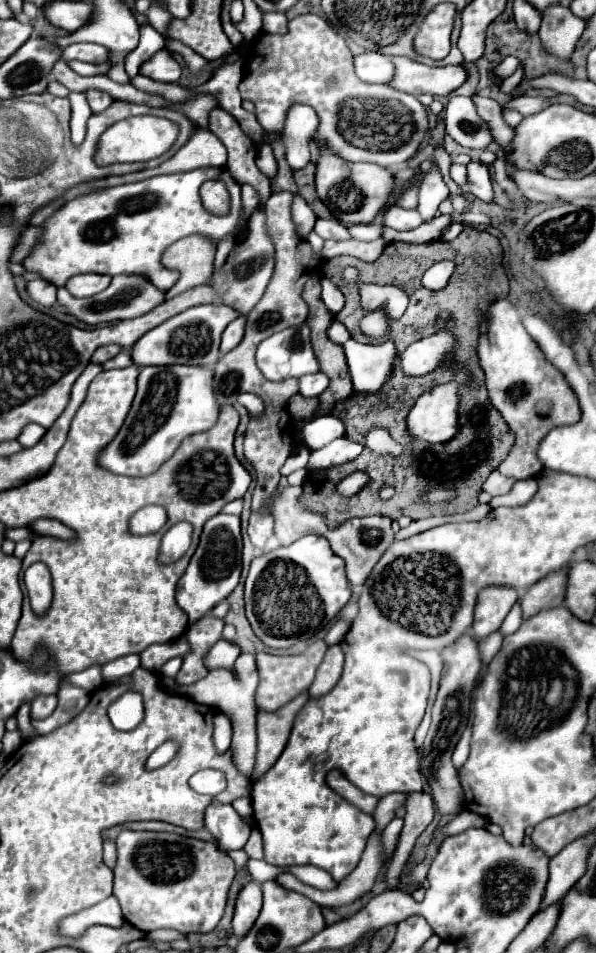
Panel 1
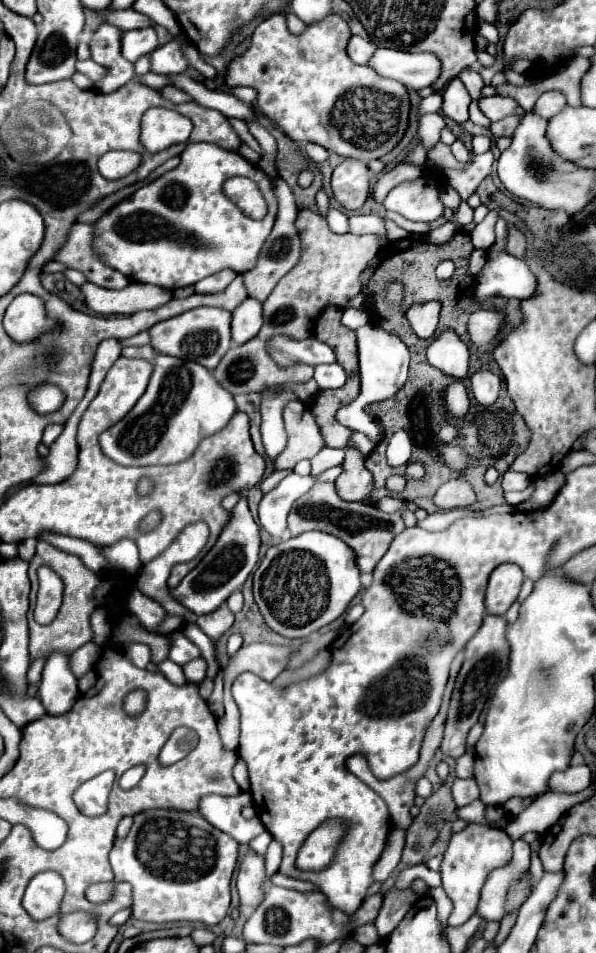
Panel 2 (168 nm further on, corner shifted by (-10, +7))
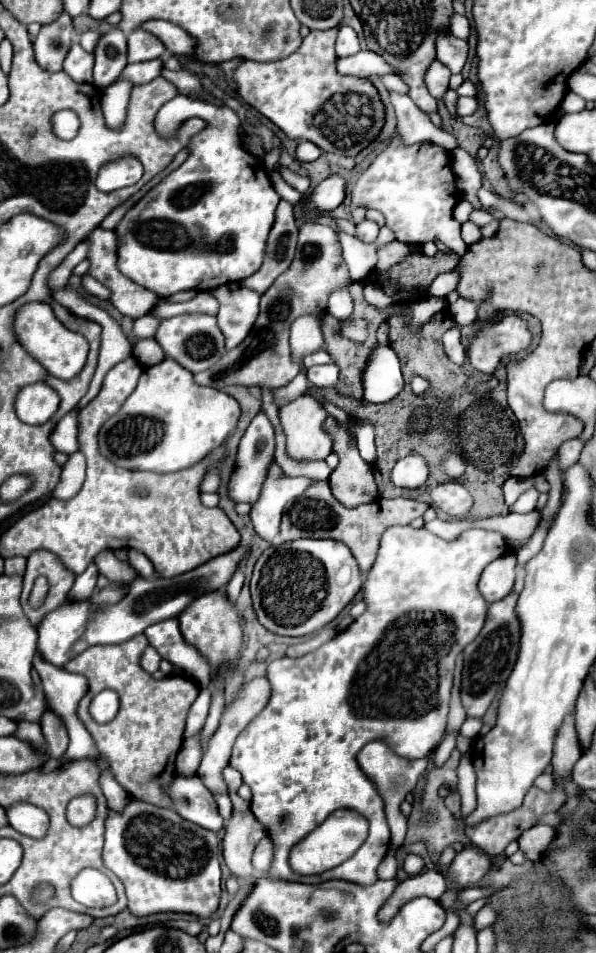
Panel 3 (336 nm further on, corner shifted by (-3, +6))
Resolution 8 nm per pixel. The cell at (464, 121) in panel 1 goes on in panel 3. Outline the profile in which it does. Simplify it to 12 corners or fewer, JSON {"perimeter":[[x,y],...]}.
{"perimeter":[[435,59],[425,71],[425,85],[435,99],[449,89],[449,67]]}

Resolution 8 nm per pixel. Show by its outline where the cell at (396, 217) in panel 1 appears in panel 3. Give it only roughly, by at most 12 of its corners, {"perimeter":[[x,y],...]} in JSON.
{"perimeter":[[393,139],[351,187],[401,243],[459,257],[447,149]]}

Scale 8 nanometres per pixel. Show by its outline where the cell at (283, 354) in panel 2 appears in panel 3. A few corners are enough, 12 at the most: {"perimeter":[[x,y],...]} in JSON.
{"perimeter":[[321,349],[305,357],[305,367],[331,361],[329,353]]}

